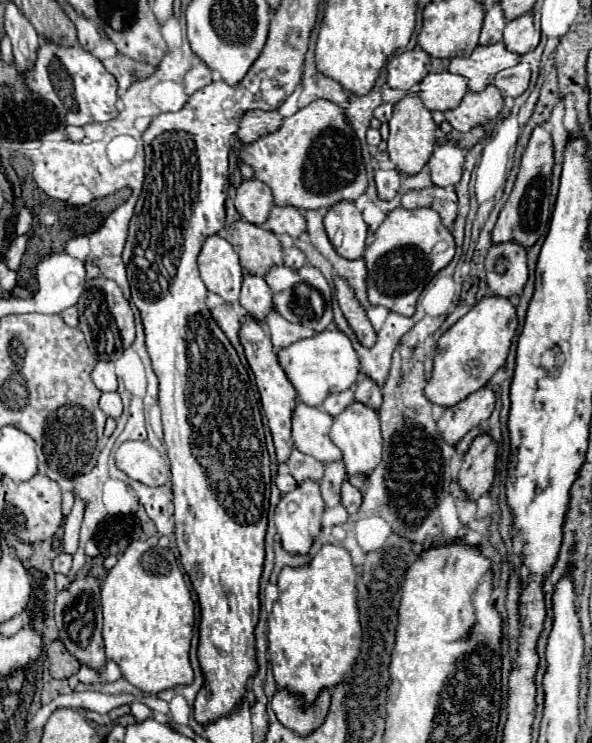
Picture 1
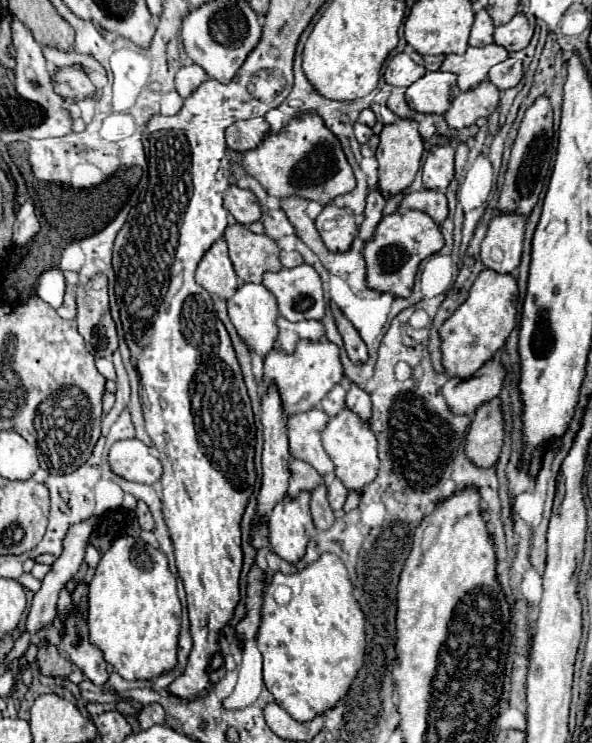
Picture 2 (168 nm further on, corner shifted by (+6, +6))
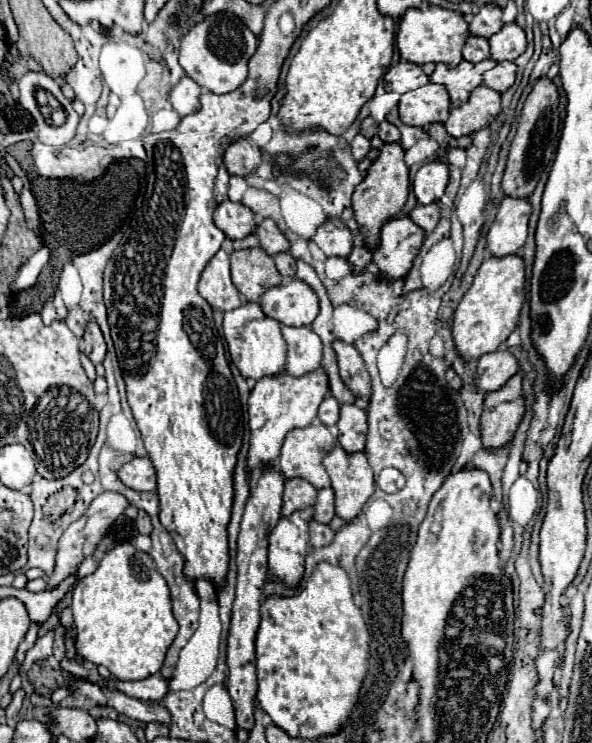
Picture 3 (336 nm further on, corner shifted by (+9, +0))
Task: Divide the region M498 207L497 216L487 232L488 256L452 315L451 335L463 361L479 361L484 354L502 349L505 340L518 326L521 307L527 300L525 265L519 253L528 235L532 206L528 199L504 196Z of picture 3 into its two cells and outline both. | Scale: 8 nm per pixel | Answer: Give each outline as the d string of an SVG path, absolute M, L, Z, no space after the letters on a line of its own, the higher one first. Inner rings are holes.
M504 196L486 237L488 256L518 255L528 235L532 206L528 199Z
M509 255L504 258L487 256L481 267L472 279L471 287L466 290L466 294L461 297L453 315L450 325L455 350L463 361L479 361L484 354L495 352L503 348L503 343L509 338L511 332L518 326L521 307L527 300L525 292L525 265L523 257L520 255Z

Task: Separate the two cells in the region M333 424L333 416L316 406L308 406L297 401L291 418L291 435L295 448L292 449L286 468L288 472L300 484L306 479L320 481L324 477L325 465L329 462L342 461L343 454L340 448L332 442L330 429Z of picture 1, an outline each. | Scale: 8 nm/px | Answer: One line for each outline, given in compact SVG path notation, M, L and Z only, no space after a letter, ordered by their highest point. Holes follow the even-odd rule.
M297 401L291 418L291 435L297 450L326 465L342 461L340 448L332 442L330 429L333 416L316 406Z
M297 448L292 449L285 464L297 484L306 479L320 481L324 477L324 463L317 461L313 456L300 452Z

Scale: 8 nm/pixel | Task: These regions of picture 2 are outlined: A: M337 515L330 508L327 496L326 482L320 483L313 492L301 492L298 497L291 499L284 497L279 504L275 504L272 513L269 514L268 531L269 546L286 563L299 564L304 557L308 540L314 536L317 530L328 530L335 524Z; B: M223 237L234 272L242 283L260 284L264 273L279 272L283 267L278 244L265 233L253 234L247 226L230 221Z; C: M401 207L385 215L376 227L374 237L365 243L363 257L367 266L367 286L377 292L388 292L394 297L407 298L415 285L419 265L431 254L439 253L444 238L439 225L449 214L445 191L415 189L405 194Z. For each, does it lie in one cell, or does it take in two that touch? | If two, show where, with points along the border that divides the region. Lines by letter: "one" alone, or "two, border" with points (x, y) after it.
A: two, border (311, 493), (308, 507), (311, 520), (317, 529)
B: one
C: two, border (401, 207), (424, 211), (439, 224)

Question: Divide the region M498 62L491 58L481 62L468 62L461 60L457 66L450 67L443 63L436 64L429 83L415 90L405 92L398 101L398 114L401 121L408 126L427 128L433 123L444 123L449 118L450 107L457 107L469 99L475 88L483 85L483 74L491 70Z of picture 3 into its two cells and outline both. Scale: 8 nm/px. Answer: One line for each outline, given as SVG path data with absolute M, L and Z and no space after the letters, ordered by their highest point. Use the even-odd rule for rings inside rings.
M491 58L481 62L461 60L461 63L454 67L439 63L436 64L430 81L443 84L447 88L452 107L461 106L469 99L469 95L475 88L483 85L483 74L493 69L497 63Z
M429 81L425 86L405 92L398 101L398 114L408 126L427 128L433 123L444 123L452 107L449 91L443 84Z

